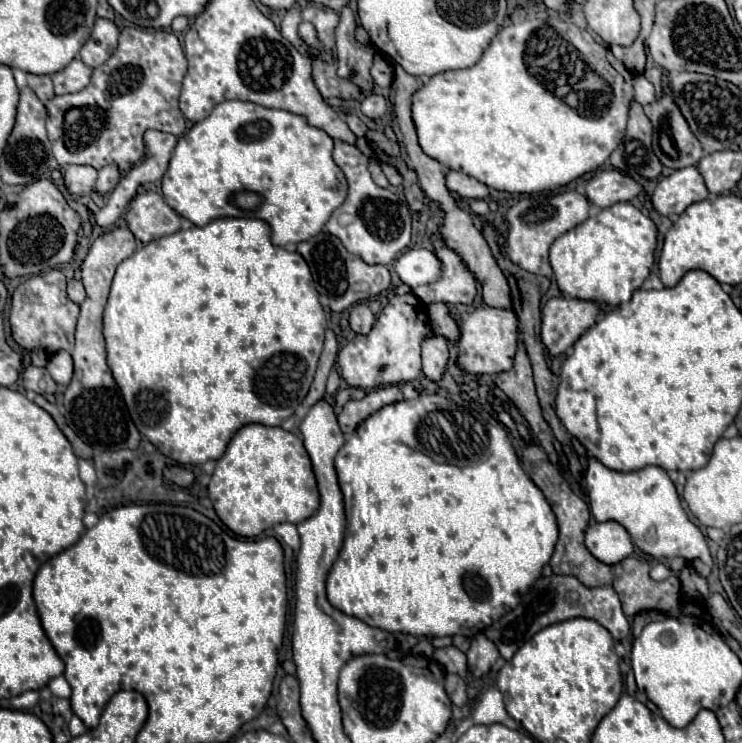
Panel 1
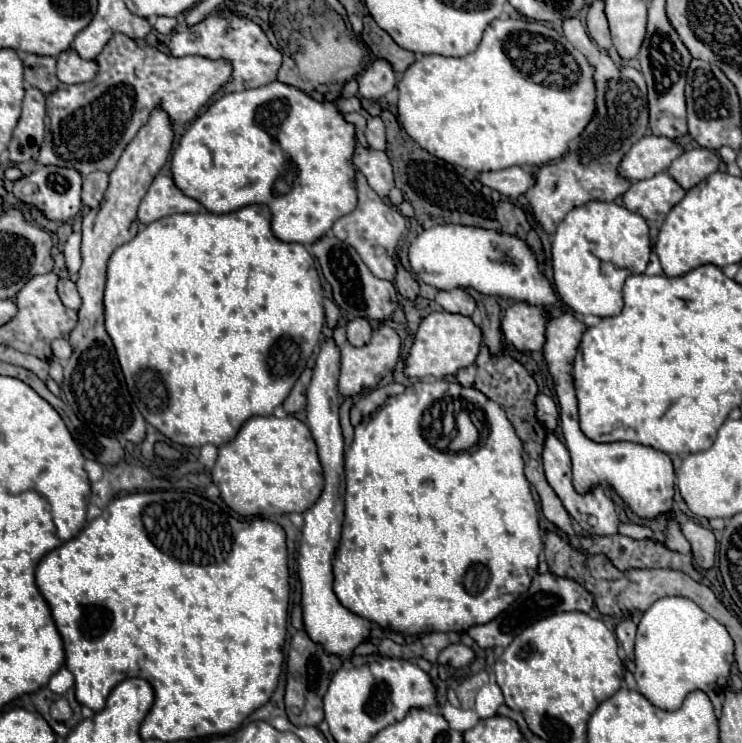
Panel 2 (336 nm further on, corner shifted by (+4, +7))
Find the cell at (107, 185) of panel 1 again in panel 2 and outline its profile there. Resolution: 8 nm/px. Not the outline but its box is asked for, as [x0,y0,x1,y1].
[82,172,108,208]

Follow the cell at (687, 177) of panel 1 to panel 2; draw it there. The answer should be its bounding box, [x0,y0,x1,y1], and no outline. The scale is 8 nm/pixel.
[624,172,686,224]

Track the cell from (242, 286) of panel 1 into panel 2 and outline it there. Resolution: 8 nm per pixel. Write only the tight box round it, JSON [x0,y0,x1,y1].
[104,204,324,446]

